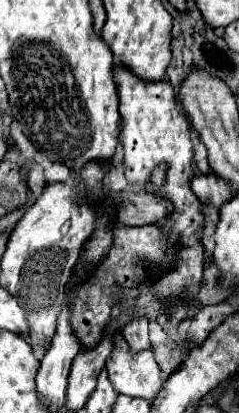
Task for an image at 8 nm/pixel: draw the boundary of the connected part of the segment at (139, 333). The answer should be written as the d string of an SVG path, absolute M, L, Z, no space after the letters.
M136 317L130 323L126 323L122 327L122 335L124 339L130 343L132 351L142 351L142 349L150 349L150 341L148 341L148 319L144 317Z

